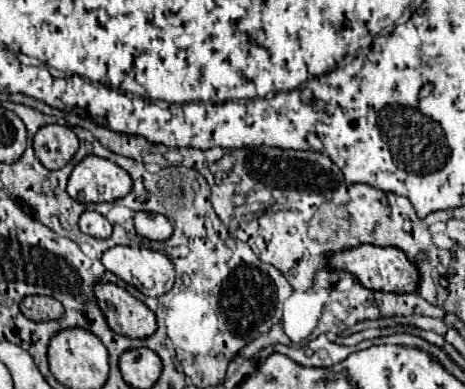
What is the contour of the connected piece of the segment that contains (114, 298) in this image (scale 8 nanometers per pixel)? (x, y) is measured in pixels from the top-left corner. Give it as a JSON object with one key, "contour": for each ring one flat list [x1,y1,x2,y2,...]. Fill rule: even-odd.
{"contour":[[98,284,98,304,106,316,108,326,122,336,148,338,156,332,156,316,140,300,130,296,116,284]]}

